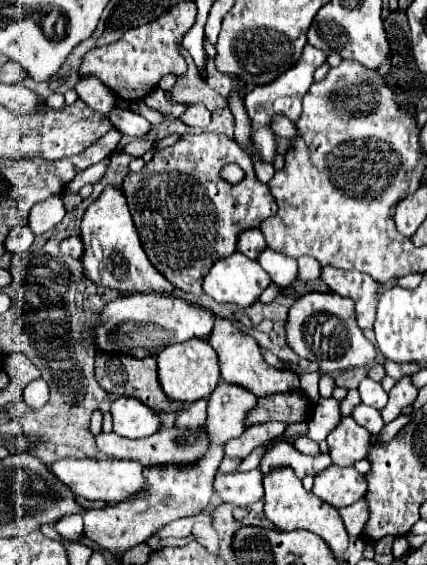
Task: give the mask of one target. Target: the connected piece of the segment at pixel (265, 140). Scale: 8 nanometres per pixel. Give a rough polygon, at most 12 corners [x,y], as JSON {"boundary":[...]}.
{"boundary":[[312,44],[270,84],[248,90],[250,148],[272,164],[274,116],[300,120],[302,96],[326,54]]}

